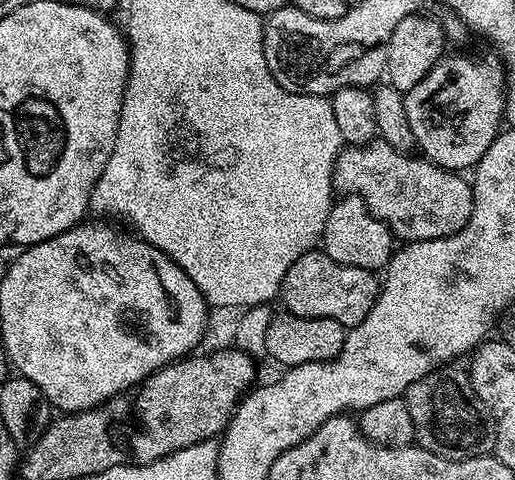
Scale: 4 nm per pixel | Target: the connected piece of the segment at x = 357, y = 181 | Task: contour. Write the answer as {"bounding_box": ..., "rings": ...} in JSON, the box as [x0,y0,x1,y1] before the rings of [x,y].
{"bounding_box":[334,139,475,243],"rings":[[[376,139],[367,145],[344,148],[335,164],[334,188],[340,194],[361,198],[373,216],[385,222],[400,242],[406,243],[441,239],[467,226],[475,190],[472,182],[463,177],[466,176],[442,169],[422,156],[397,151]]]}

